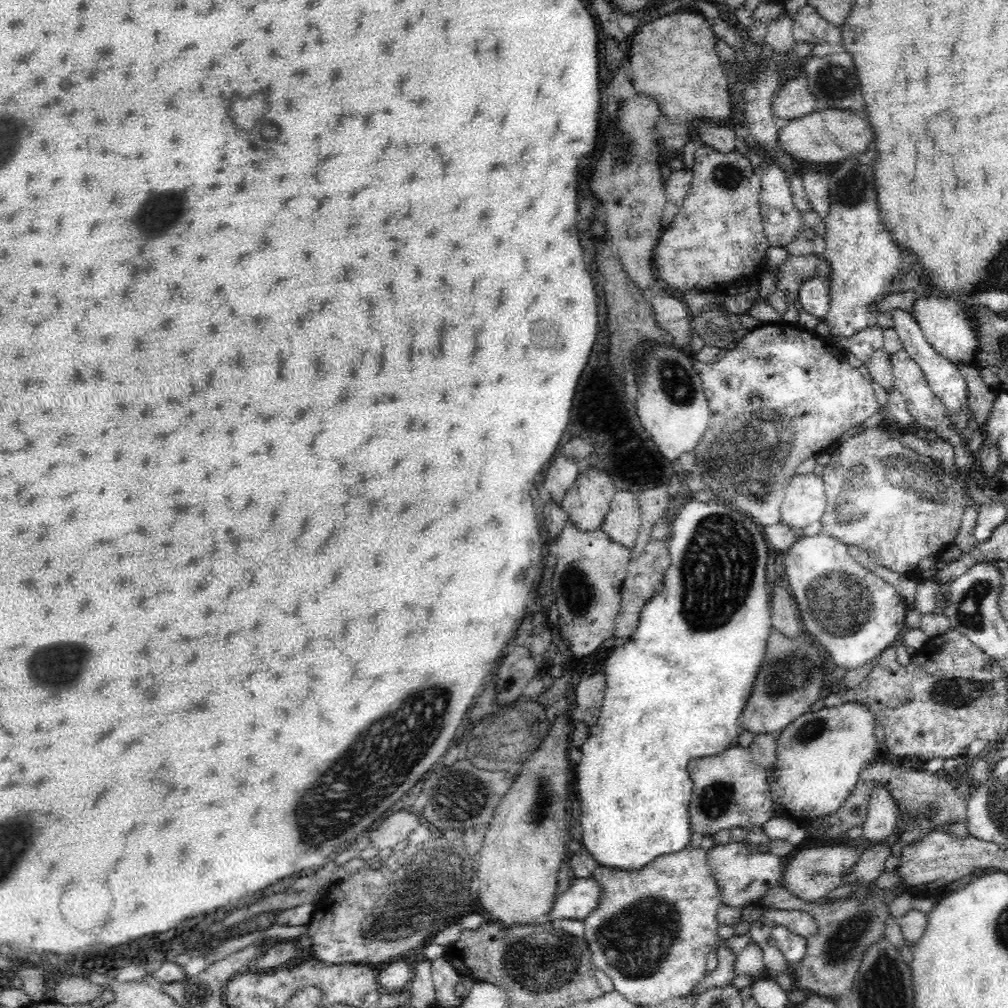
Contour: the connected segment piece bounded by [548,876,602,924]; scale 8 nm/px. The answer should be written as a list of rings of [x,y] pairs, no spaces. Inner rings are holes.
[[[592,876],[574,880],[566,892],[560,892],[556,896],[556,904],[552,906],[552,912],[548,914],[550,924],[560,918],[586,920],[588,914],[594,912],[594,908],[598,906],[600,894],[602,894],[602,888]]]

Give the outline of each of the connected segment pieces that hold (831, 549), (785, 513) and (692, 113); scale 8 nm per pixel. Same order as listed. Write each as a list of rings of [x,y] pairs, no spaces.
[[[820,534],[812,538],[802,536],[796,544],[790,546],[784,566],[800,608],[800,620],[804,624],[804,632],[820,646],[824,646],[824,650],[830,654],[830,668],[834,672],[842,674],[844,670],[854,670],[858,666],[864,666],[872,662],[876,654],[882,656],[884,650],[896,646],[896,640],[900,638],[906,626],[908,602],[882,576],[868,572],[864,566],[852,560],[852,556],[848,554],[848,544]]]
[[[796,474],[786,488],[786,498],[782,502],[782,524],[802,532],[808,526],[822,522],[828,510],[826,484],[822,476],[816,474]]]
[[[686,10],[658,18],[654,24],[642,24],[630,42],[628,60],[634,72],[634,88],[638,94],[648,94],[660,104],[662,116],[656,126],[666,152],[682,152],[700,122],[724,126],[734,120],[730,84],[716,54],[716,38],[712,20]]]

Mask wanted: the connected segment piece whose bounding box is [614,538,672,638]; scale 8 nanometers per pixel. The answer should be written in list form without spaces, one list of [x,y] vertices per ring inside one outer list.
[[[664,538],[664,540],[650,540],[646,550],[640,554],[640,558],[632,560],[630,562],[630,570],[628,570],[628,576],[624,580],[624,586],[622,586],[622,606],[620,606],[620,614],[618,614],[618,620],[616,620],[616,630],[614,630],[614,636],[616,638],[630,638],[638,624],[640,624],[640,612],[644,610],[644,606],[650,602],[650,598],[654,598],[656,594],[660,594],[664,588],[664,578],[670,570],[670,550],[668,550],[668,544],[670,538]]]

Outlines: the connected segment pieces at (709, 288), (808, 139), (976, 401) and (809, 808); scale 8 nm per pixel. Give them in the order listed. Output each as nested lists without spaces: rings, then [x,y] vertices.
[[[700,146],[696,150],[696,164],[692,168],[692,186],[684,198],[684,204],[674,218],[674,222],[662,230],[660,242],[654,250],[654,270],[660,274],[670,288],[678,292],[724,292],[736,280],[750,280],[754,274],[764,274],[766,268],[762,266],[764,254],[768,250],[768,236],[762,222],[760,212],[760,192],[762,192],[762,178],[758,174],[760,164],[750,158],[744,150],[736,152],[718,152],[710,146]]]
[[[820,106],[810,114],[780,122],[778,138],[782,142],[782,150],[806,162],[844,162],[846,158],[868,152],[868,146],[872,144],[872,126],[868,126],[866,114]]]
[[[956,362],[956,368],[960,370],[964,382],[966,382],[966,390],[968,390],[968,408],[972,410],[972,418],[978,422],[978,428],[982,430],[990,412],[992,412],[992,406],[998,398],[996,390],[992,386],[988,386],[980,374],[980,370],[976,366],[968,366],[964,362]]]
[[[850,702],[834,708],[822,708],[818,712],[806,712],[788,724],[780,738],[776,738],[776,762],[774,770],[768,772],[768,784],[772,790],[774,804],[784,808],[792,818],[824,818],[834,814],[844,806],[844,800],[850,798],[856,784],[860,782],[860,772],[876,754],[876,716],[860,706],[860,702]]]

